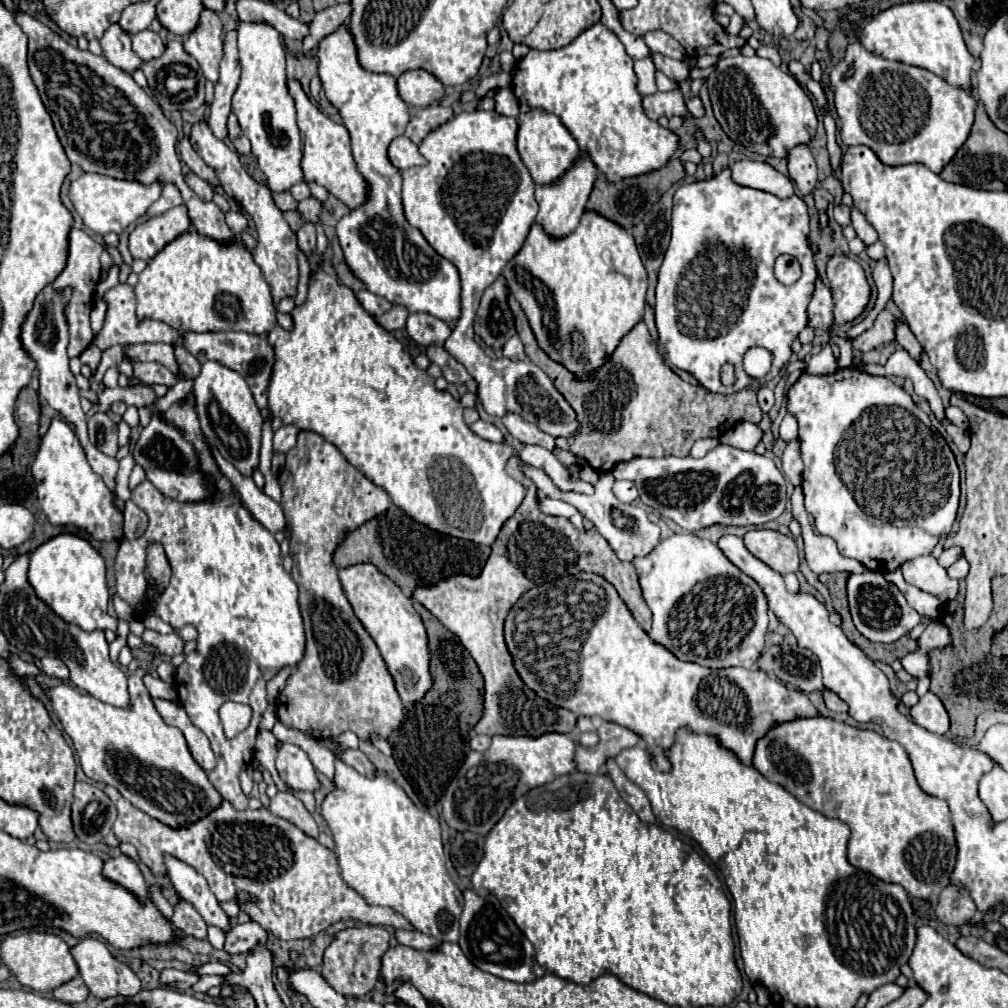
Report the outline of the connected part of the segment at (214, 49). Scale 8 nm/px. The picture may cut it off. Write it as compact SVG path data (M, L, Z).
M204 7L198 27L184 41L184 49L198 61L200 69L204 71L204 77L216 83L218 65L224 53L224 41L222 41L222 21L214 11Z

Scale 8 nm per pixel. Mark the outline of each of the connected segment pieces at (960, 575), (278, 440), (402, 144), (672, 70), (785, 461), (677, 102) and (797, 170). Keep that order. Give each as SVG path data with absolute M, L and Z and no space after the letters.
M960 557L954 565L950 565L948 569L948 577L952 577L952 579L964 579L966 577L966 573L968 573L968 561L964 559L964 557Z
M282 425L274 433L274 453L288 453L296 445L296 435L298 435L298 427Z
M396 137L390 147L388 147L388 159L396 169L408 169L414 165L424 165L426 159L418 153L418 147L406 139L406 137Z
M652 53L650 59L654 61L654 65L656 65L658 71L662 71L666 77L670 77L676 83L680 83L680 81L684 81L688 77L688 69L686 69L686 65L682 61L670 59L670 57L660 55L660 53Z
M798 439L786 445L784 455L782 455L782 471L792 481L792 485L800 485L800 481L802 481L802 457L800 457Z
M676 87L672 91L656 91L652 95L644 95L642 97L642 107L644 113L648 115L648 119L658 121L660 117L688 117L688 109L684 103L684 95L682 89Z
M796 145L794 149L788 151L788 175L796 183L802 195L812 193L812 189L818 183L818 173L816 173L816 161L808 145Z

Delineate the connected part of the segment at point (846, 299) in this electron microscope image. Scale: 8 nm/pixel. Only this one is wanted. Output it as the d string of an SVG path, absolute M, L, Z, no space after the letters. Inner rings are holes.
M834 255L828 259L826 273L834 297L834 321L848 323L864 311L870 299L870 285L864 269L846 255Z

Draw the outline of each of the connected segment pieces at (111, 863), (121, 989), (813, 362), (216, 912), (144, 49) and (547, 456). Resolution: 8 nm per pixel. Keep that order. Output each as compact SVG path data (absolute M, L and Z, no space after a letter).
M120 855L116 859L108 859L102 867L102 873L104 873L104 879L128 889L140 903L146 903L148 891L146 891L142 873L140 873L138 865L132 863L128 857Z
M96 937L80 939L70 953L92 995L108 999L140 991L140 979L122 961L112 957L108 947Z
M824 347L818 355L812 355L812 357L808 357L806 361L808 361L808 365L806 365L806 369L804 369L804 371L811 375L816 375L816 369L822 369L822 373L824 373L824 375L828 375L828 373L834 373L834 371L836 371L836 367L838 367L830 347Z
M166 857L166 867L170 871L170 881L174 883L176 893L186 899L188 903L194 905L194 909L202 915L202 919L208 925L214 925L218 929L222 929L224 933L228 933L230 929L230 917L224 913L224 909L220 907L216 895L210 891L206 879L188 863L174 859L174 857Z
M144 29L136 35L132 35L132 51L142 61L150 61L150 59L156 59L164 53L164 43L162 43L158 33L154 33L150 29Z
M526 445L524 451L520 453L520 459L526 465L532 465L532 467L542 469L544 473L548 473L548 477L552 477L552 483L558 489L578 491L578 493L586 493L586 495L594 493L594 487L590 483L584 483L582 479L576 479L576 477L568 477L568 471L564 469L564 465L560 465L556 455L548 449L544 449L544 447Z

